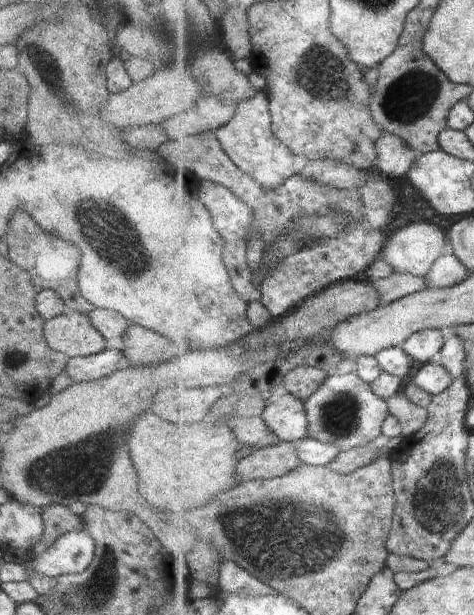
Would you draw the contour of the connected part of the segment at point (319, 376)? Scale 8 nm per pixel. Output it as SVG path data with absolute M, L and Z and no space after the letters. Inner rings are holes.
M300 366L289 371L284 384L290 393L308 401L328 380L330 372L314 366Z

